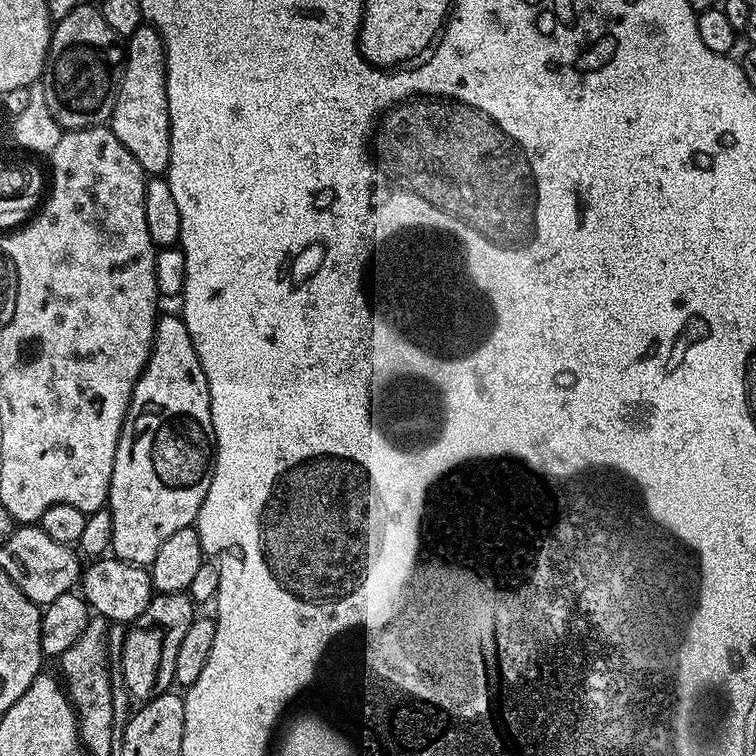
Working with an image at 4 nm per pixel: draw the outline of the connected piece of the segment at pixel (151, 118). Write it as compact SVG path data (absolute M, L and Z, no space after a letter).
M145 22L126 40L124 73L110 121L112 133L134 154L149 176L164 176L170 166L170 110L166 102L166 58L160 32Z

